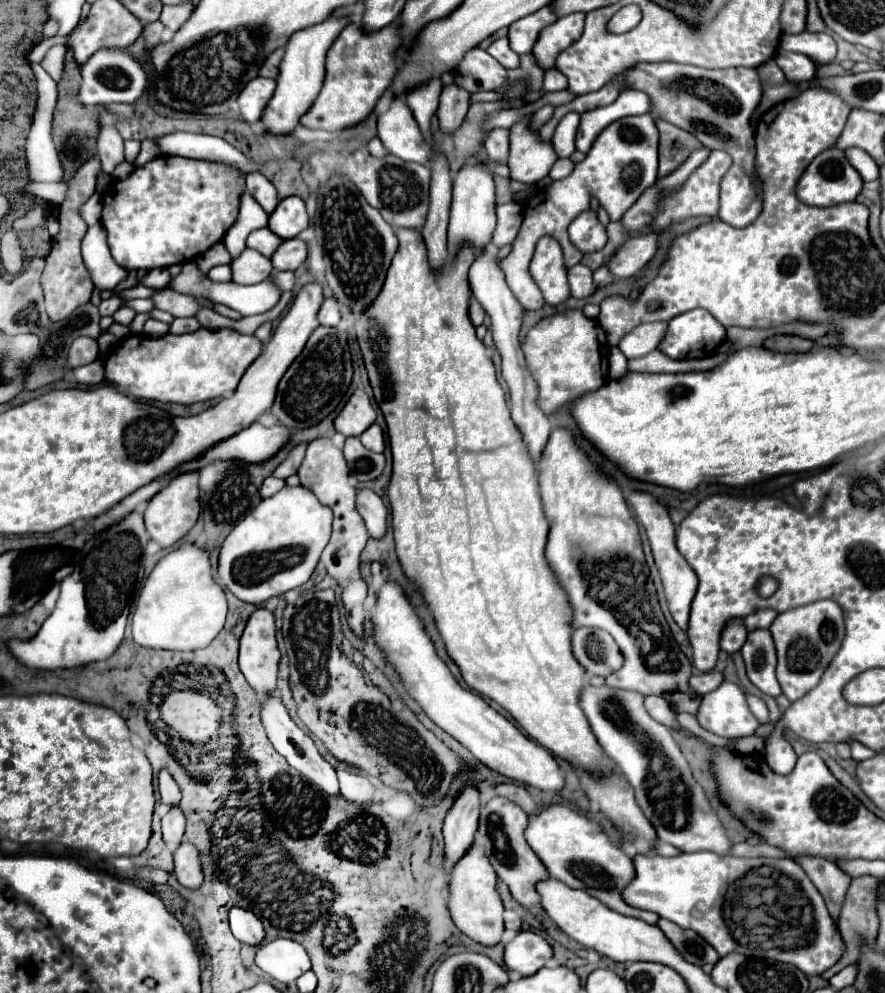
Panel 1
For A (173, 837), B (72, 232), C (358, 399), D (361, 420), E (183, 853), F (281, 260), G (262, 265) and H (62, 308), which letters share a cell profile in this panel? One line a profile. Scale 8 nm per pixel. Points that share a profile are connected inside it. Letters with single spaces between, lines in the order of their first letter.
A
B H
C D
E
F
G

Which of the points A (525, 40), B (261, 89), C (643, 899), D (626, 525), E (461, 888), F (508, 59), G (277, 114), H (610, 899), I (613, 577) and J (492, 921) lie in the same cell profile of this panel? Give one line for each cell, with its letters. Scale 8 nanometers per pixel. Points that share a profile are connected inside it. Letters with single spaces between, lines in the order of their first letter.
A
B
C
D I
E J
F
G
H

